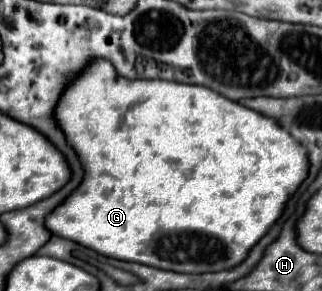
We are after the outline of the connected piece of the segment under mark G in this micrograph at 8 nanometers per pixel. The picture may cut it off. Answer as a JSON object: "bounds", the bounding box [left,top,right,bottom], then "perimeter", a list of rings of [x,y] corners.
{"bounds":[45,57,305,273],"perimeter":[[[101,57],[97,61],[91,59],[85,65],[85,69],[81,69],[77,77],[73,77],[73,81],[67,83],[67,87],[63,89],[57,101],[57,109],[53,117],[57,121],[57,127],[61,127],[65,141],[69,141],[71,149],[79,157],[79,163],[83,167],[83,179],[77,185],[77,189],[71,191],[63,199],[63,203],[59,203],[49,213],[49,217],[45,219],[45,227],[57,237],[75,241],[87,249],[97,251],[99,255],[121,259],[121,261],[135,261],[157,269],[177,271],[177,273],[207,273],[207,271],[231,269],[247,257],[249,249],[279,219],[287,199],[295,193],[299,183],[305,179],[305,149],[301,149],[301,145],[297,145],[297,141],[293,141],[293,137],[289,137],[289,133],[285,133],[281,125],[277,125],[273,119],[257,111],[251,111],[235,101],[229,101],[227,97],[221,97],[209,87],[185,85],[185,83],[163,81],[163,79],[125,79],[115,71],[111,61]]]}

